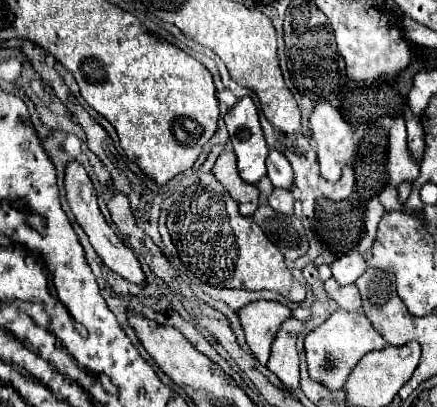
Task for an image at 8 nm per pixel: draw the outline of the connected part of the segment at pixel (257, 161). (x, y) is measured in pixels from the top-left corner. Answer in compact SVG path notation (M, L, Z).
M249 96L241 98L225 114L225 124L237 156L239 176L249 184L257 184L267 174L265 160L269 148L265 144L263 130L259 124L259 114L253 100Z

